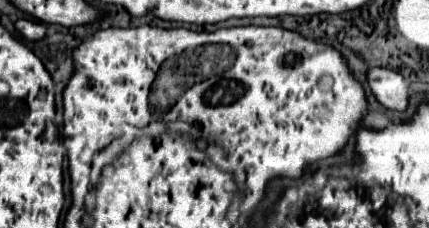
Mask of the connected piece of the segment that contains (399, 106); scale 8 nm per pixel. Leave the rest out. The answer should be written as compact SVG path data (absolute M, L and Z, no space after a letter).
M370 69L368 71L368 83L372 93L378 97L378 101L394 111L406 111L410 103L408 83L406 79L392 69Z

